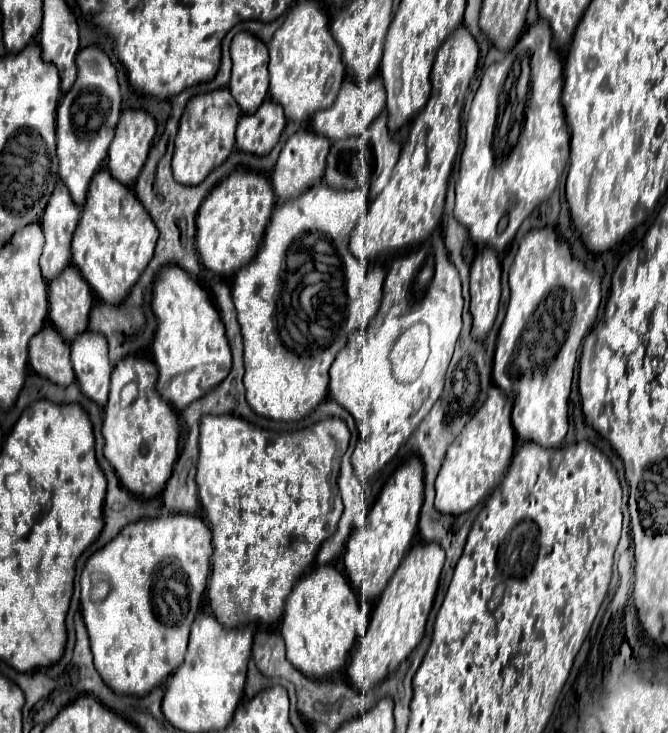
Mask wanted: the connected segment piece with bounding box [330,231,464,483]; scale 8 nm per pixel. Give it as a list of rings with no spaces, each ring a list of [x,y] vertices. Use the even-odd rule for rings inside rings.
[[[436,231],[428,241],[424,241],[414,253],[396,257],[386,273],[386,289],[384,293],[398,293],[394,297],[398,297],[398,301],[394,301],[394,305],[404,307],[402,313],[412,311],[412,309],[424,309],[426,307],[426,325],[430,325],[430,355],[428,361],[420,373],[420,377],[412,383],[398,383],[396,379],[386,379],[384,381],[384,357],[388,357],[388,353],[366,353],[366,329],[354,337],[350,337],[350,353],[338,353],[336,361],[330,367],[330,395],[332,399],[342,405],[358,423],[358,431],[364,431],[360,435],[360,441],[352,453],[352,467],[356,477],[366,483],[376,471],[380,471],[396,453],[398,449],[408,441],[408,437],[414,433],[414,429],[420,425],[420,421],[430,413],[432,405],[438,401],[442,389],[444,389],[444,379],[446,379],[446,371],[454,353],[454,345],[458,341],[460,329],[462,329],[462,307],[464,307],[464,299],[462,299],[462,283],[460,283],[460,275],[458,269],[452,265],[442,235]]]

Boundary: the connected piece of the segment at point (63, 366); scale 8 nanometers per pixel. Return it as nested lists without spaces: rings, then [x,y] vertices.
[[[46,325],[30,341],[30,367],[58,387],[68,387],[74,383],[70,347],[50,325]]]

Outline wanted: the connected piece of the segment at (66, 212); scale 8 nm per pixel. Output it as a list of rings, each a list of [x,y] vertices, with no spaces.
[[[58,181],[52,199],[40,219],[40,227],[46,235],[46,245],[42,253],[42,275],[52,281],[62,273],[64,267],[72,263],[72,233],[76,231],[76,221],[80,221],[80,207],[72,201],[68,189]]]

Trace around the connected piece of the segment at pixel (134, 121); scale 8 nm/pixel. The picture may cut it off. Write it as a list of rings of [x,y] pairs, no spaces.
[[[124,111],[116,127],[116,137],[108,153],[108,171],[120,183],[132,187],[146,163],[152,139],[156,135],[156,121],[146,111]]]

